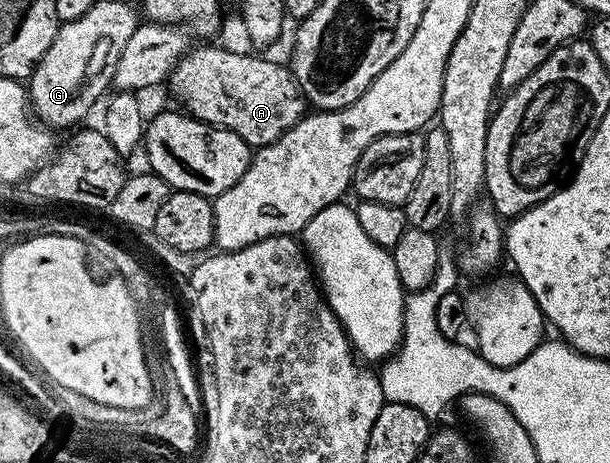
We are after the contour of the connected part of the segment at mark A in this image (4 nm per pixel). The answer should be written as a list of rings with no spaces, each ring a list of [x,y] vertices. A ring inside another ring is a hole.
[[[196,46],[177,61],[167,79],[167,87],[185,105],[184,113],[190,118],[233,130],[254,148],[279,140],[283,132],[301,121],[307,103],[288,65],[276,66],[269,58],[236,54],[221,46]]]

